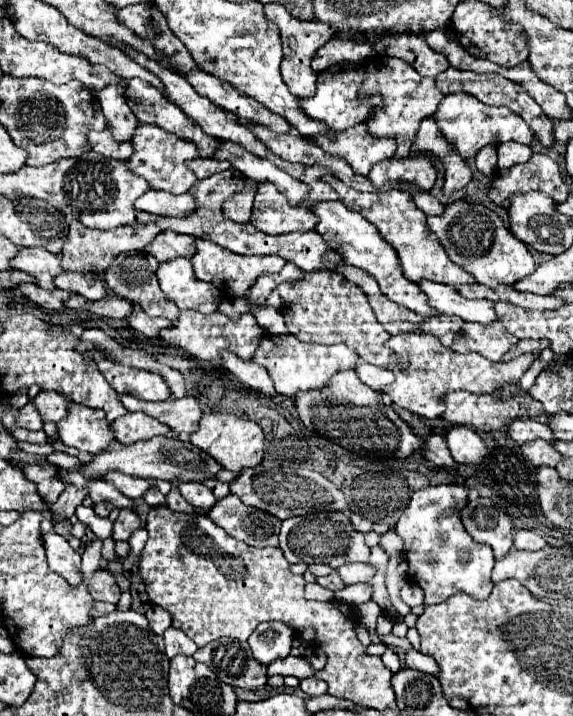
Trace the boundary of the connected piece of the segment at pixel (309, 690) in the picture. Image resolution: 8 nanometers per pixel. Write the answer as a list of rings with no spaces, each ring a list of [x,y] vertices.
[[[308,677],[302,681],[302,691],[308,695],[308,697],[316,697],[316,695],[324,695],[326,693],[326,683],[316,679],[316,677]]]

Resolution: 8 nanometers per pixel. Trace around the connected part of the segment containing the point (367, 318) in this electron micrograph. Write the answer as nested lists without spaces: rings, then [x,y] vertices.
[[[308,271],[300,281],[278,285],[278,293],[282,297],[282,315],[286,319],[288,331],[306,343],[346,343],[354,347],[358,355],[378,367],[408,367],[406,361],[394,359],[394,351],[386,347],[390,333],[378,323],[364,291],[350,283],[344,275],[332,271]]]

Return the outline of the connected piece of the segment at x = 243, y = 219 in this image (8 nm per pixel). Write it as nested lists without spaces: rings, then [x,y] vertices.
[[[248,180],[243,190],[231,196],[224,203],[226,217],[230,217],[230,220],[237,223],[247,223],[250,221],[256,191],[257,183]]]

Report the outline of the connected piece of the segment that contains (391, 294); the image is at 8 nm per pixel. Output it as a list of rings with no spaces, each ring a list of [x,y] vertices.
[[[320,201],[320,203],[314,203],[310,209],[320,219],[320,223],[316,225],[316,231],[326,239],[328,247],[334,249],[348,265],[358,267],[358,269],[366,271],[368,275],[372,275],[378,281],[380,291],[388,299],[392,299],[392,301],[400,303],[402,307],[408,307],[408,309],[412,309],[412,311],[416,311],[420,315],[436,315],[436,311],[428,307],[426,297],[422,295],[422,291],[418,289],[418,285],[412,283],[412,281],[408,281],[402,275],[402,269],[400,269],[400,263],[398,263],[396,253],[380,237],[378,229],[370,221],[366,221],[360,213],[350,211],[340,201]]]

